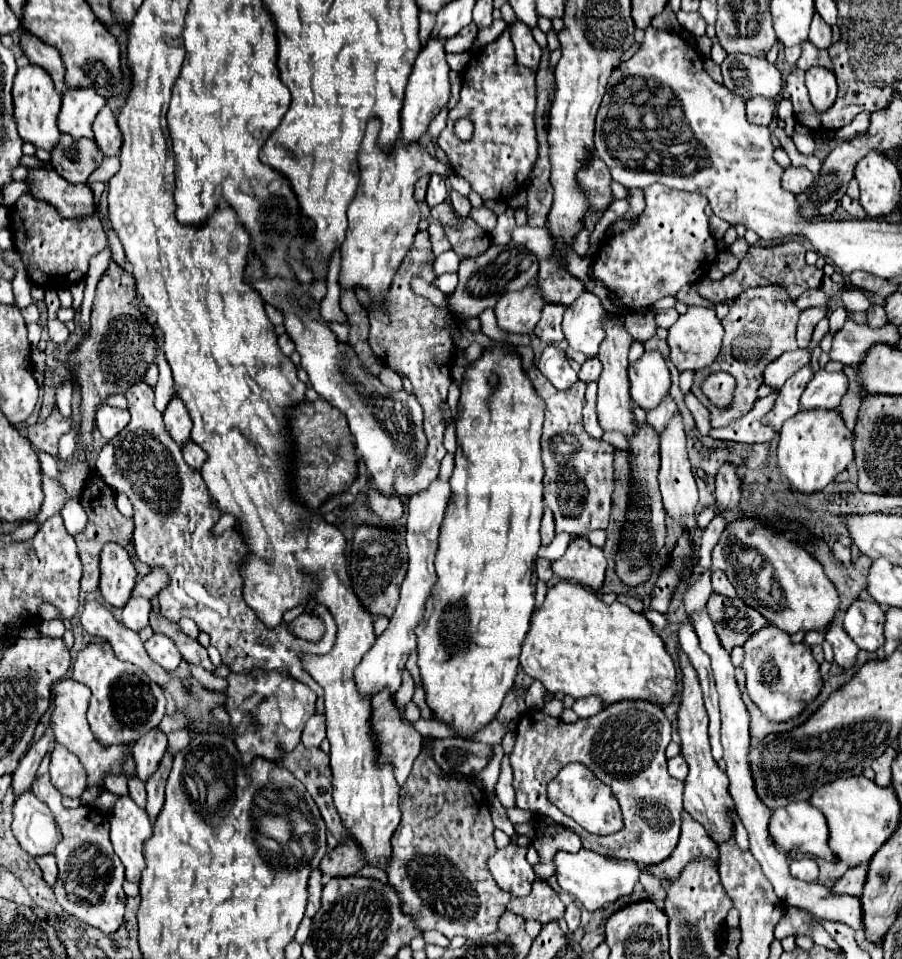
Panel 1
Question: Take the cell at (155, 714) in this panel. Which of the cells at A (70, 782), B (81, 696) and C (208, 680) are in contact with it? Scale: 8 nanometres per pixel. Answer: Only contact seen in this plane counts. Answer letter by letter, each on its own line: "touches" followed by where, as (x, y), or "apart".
A: apart
B: touches (88, 719)
C: apart

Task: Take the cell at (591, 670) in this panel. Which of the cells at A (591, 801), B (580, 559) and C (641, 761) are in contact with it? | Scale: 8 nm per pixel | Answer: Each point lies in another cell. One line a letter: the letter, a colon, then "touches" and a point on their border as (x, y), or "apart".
A: apart
B: touches (576, 583)
C: touches (634, 700)

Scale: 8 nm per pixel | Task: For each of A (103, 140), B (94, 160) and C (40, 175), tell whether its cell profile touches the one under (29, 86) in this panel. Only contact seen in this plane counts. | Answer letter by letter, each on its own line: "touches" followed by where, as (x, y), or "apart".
A: apart
B: touches (55, 143)
C: apart

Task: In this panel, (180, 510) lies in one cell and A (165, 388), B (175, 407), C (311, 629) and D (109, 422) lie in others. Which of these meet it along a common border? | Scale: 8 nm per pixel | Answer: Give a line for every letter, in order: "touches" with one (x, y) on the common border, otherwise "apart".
A: touches (153, 401)
B: touches (168, 431)
C: touches (313, 640)
D: touches (124, 427)

